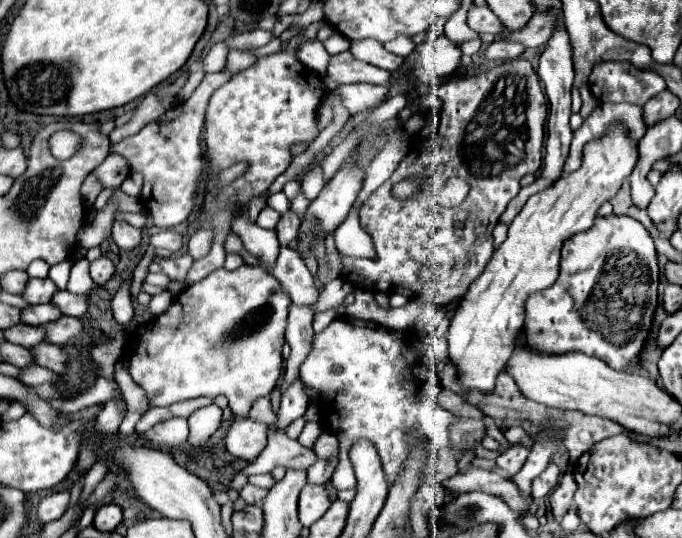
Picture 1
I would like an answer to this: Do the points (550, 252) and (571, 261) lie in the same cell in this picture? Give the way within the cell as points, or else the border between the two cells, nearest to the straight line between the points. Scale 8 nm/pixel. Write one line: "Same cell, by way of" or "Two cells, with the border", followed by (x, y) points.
Two cells, with the border (559, 269), (564, 242), (568, 241), (568, 238), (571, 238), (574, 234), (579, 234), (592, 226), (597, 215)

